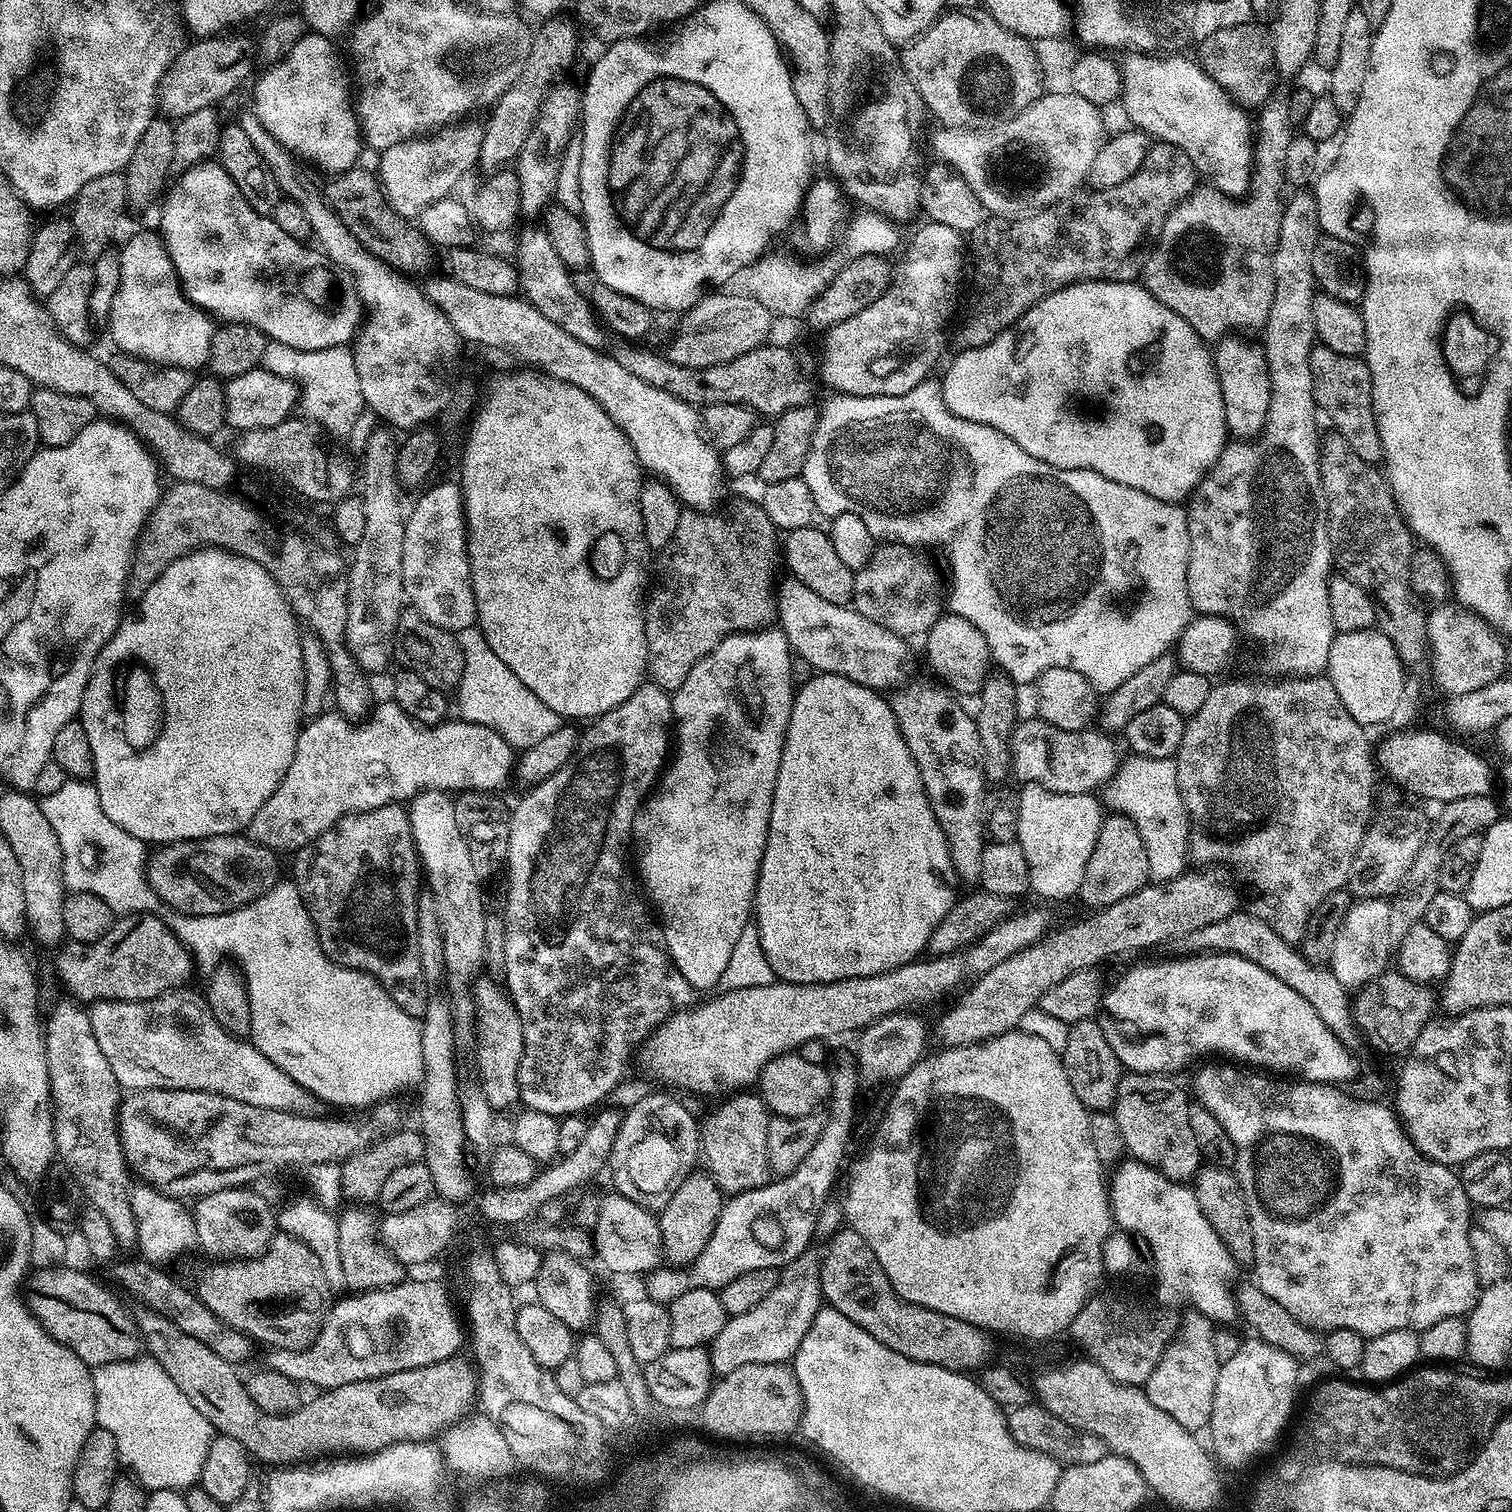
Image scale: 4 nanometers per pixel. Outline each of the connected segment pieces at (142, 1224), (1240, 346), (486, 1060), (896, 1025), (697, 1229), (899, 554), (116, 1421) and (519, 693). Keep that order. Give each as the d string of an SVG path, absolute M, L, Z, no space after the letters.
M143 1182L132 1188L130 1206L134 1206L134 1222L136 1223L135 1247L140 1248L139 1255L151 1264L168 1266L171 1260L184 1256L187 1252L196 1252L198 1230L196 1217L183 1199L162 1194L156 1188Z
M1229 334L1224 336L1214 348L1216 373L1222 386L1222 402L1226 406L1226 426L1229 433L1236 438L1255 438L1260 435L1266 422L1266 414L1270 410L1270 374L1268 363L1264 357L1263 347L1252 340L1247 340L1244 334Z
M481 975L472 986L472 1002L476 1008L474 1023L474 1037L476 1036L476 1068L480 1071L479 1095L486 1098L486 1102L493 1110L508 1108L512 1103L520 1100L518 1086L518 1066L522 1062L522 1022L518 1010L514 1006L511 996L508 995L505 985L499 979Z
M911 1011L895 1012L869 1024L859 1033L854 1053L861 1081L867 1084L888 1084L899 1082L919 1060L924 1059L928 1044L928 1032L924 1024Z
M693 1170L681 1180L679 1186L672 1191L671 1198L664 1208L659 1209L658 1219L663 1259L672 1266L685 1266L691 1263L706 1247L706 1242L714 1234L715 1223L719 1220L722 1205L722 1193L716 1180L707 1171Z
M900 542L881 543L867 566L855 573L850 601L862 618L870 618L870 622L878 622L878 626L905 638L923 637L946 608L946 596L940 593L935 570L911 551L915 552Z
M131 1358L115 1360L92 1368L92 1385L96 1399L96 1423L101 1428L110 1430L116 1439L116 1449L120 1455L121 1465L129 1464L133 1468L135 1479L144 1485L148 1492L158 1490L187 1490L200 1479L202 1462L206 1462L206 1450L210 1450L210 1442L214 1429L194 1406L190 1406L190 1398L174 1386L174 1378L162 1370L157 1360L151 1358Z
M473 626L458 633L460 649L464 651L464 669L458 689L464 719L478 726L494 730L513 750L523 750L542 742L542 738L554 734L562 726L562 718L530 686L519 680L518 674L490 650L479 626Z

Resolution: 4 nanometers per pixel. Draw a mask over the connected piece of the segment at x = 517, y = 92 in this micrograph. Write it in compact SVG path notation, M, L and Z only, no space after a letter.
M557 14L545 19L539 29L535 29L530 46L530 54L526 54L526 66L522 66L522 74L510 82L510 86L491 105L492 113L488 116L488 125L482 128L484 137L480 147L481 169L500 170L511 165L519 156L530 130L540 113L556 75L568 67L576 56L576 47L580 44L580 36L576 33L576 24L572 20L563 20Z

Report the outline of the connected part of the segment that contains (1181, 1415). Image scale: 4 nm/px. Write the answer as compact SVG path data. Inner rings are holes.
M1197 1310L1189 1311L1185 1316L1179 1317L1176 1334L1162 1354L1158 1366L1154 1366L1148 1383L1143 1385L1143 1390L1150 1402L1154 1402L1158 1410L1170 1414L1170 1418L1174 1418L1178 1426L1187 1428L1189 1432L1199 1433L1207 1429L1212 1417L1214 1386L1218 1386L1222 1361L1218 1354L1214 1354L1213 1321Z

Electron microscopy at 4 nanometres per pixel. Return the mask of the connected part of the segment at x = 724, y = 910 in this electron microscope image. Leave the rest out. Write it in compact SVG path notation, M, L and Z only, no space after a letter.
M769 626L758 632L746 632L726 637L715 650L703 656L693 666L690 674L686 674L686 682L682 682L682 686L677 688L672 696L672 715L675 724L674 740L675 743L676 740L680 743L680 749L677 752L675 749L666 771L661 775L654 791L636 811L636 817L632 823L634 864L638 869L639 883L646 893L651 907L655 909L662 921L664 941L668 947L668 952L672 955L674 966L678 966L682 978L686 978L686 982L690 982L693 990L712 987L715 989L719 985L722 970L726 970L726 962L730 962L730 953L734 951L734 946L738 943L738 937L741 936L742 930L754 916L756 883L760 873L760 863L766 850L774 786L782 762L784 735L790 722L790 710L794 699L794 687L791 682L792 658L793 653L789 649L788 639L784 637L783 632L780 631L779 627Z

